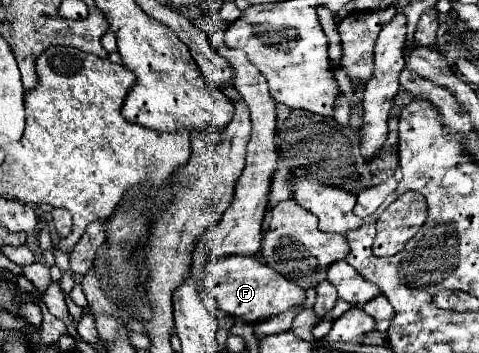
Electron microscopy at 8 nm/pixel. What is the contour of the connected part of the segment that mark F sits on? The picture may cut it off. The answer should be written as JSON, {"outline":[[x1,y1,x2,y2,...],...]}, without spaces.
{"outline":[[256,258,210,260,204,265,203,277,203,286,214,294,221,312,218,316,214,316,216,321,217,317,227,315,254,324,262,318,278,316,282,312,288,312,294,306,302,306,306,298,300,286,286,280,282,274,278,274,276,270,272,270,270,266,262,264]]}

